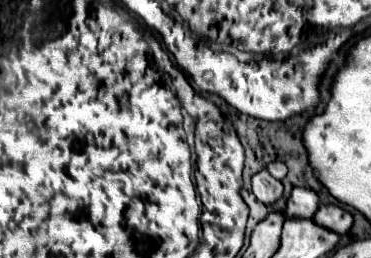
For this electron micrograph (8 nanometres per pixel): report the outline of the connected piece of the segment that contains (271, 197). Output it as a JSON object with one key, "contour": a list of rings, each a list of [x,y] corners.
{"contour":[[[261,170],[253,176],[253,194],[259,202],[271,206],[275,200],[281,198],[283,194],[283,184],[279,180],[275,180],[267,170]]]}

